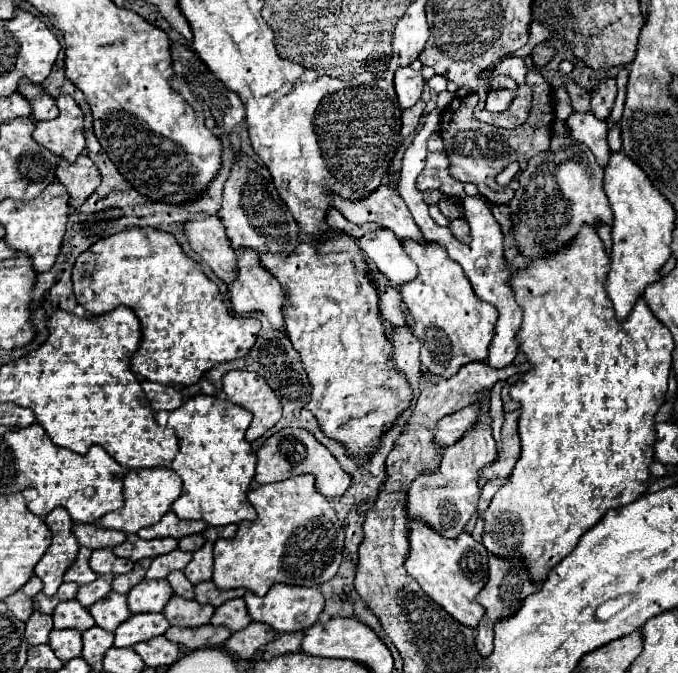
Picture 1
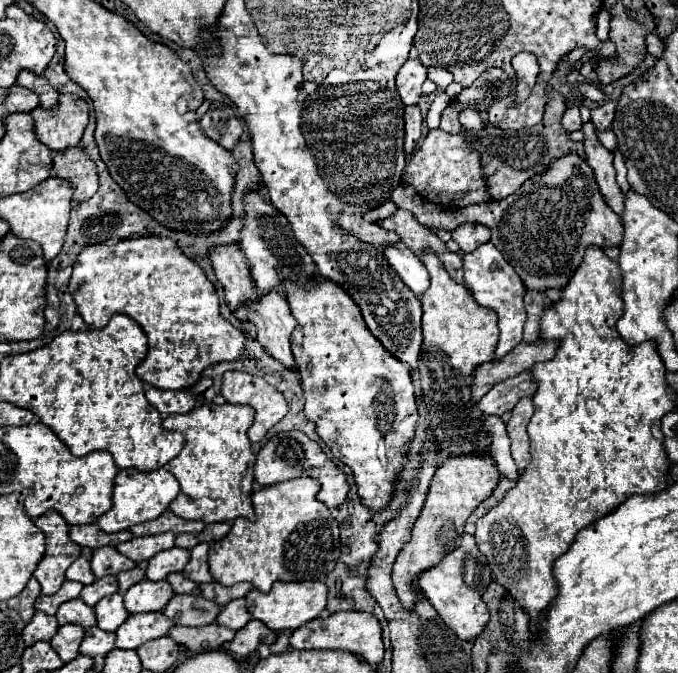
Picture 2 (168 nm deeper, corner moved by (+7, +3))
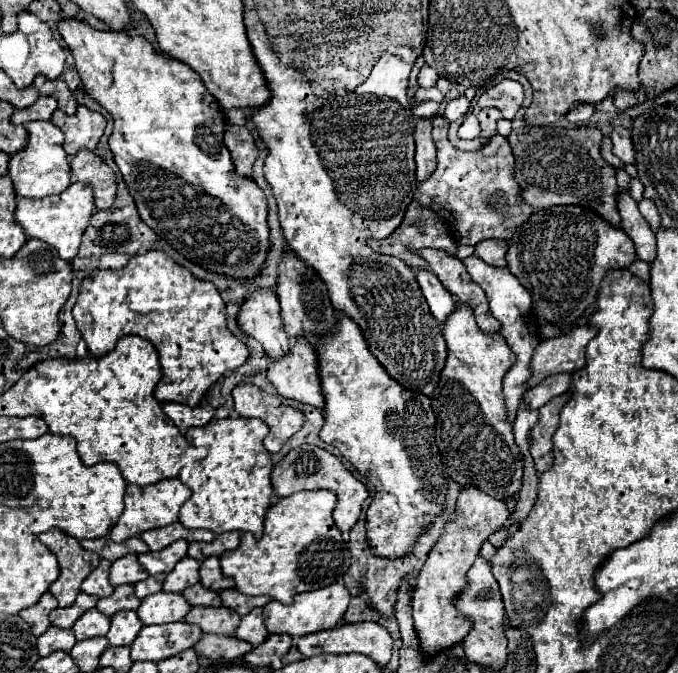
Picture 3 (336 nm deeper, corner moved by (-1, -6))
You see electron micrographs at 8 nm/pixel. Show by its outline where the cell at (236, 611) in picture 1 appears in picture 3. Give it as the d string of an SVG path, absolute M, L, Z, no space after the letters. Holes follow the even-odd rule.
M262 608L250 610L246 616L242 616L240 626L238 626L238 630L236 630L234 636L240 638L240 640L250 642L252 646L258 646L260 642L264 642L266 636L268 636L268 630L266 630L266 626L264 626Z

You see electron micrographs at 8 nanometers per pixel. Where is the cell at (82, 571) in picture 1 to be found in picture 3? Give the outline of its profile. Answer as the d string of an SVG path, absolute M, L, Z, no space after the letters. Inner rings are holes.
M100 560L96 570L92 570L92 574L82 582L82 592L98 596L98 598L110 596L114 588L108 582L108 568L110 568L110 562L108 560Z

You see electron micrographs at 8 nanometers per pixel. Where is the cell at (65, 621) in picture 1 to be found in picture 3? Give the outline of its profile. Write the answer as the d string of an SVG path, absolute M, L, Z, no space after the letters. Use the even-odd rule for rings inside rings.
M92 608L74 622L72 630L78 640L86 640L86 638L96 638L96 636L106 636L108 628L110 628L110 618L98 612L96 608Z

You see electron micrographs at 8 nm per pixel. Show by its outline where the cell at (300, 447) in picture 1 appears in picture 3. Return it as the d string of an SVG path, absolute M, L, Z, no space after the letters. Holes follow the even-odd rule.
M302 444L298 448L292 448L274 466L274 470L272 470L272 488L274 488L274 494L278 498L290 496L290 494L300 492L300 490L320 490L320 488L332 490L338 496L338 504L336 504L336 510L334 510L334 522L342 532L348 532L356 524L356 520L360 516L360 510L362 510L362 502L368 498L366 486L360 480L356 480L344 468L340 458L336 458L328 450L318 448L314 444Z

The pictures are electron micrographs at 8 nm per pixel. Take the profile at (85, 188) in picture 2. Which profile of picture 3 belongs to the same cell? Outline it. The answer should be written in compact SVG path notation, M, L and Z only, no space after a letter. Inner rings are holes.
M80 150L70 158L70 172L74 182L84 182L94 190L96 208L110 208L116 194L114 172L90 150Z

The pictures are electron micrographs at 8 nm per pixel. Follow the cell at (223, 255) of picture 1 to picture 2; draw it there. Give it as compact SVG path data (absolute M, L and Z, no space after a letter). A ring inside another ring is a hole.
M226 245L220 249L214 249L210 253L210 261L214 265L216 277L224 287L226 303L230 311L236 311L238 307L246 305L248 301L260 299L256 293L256 283L250 273L248 259L242 251L238 251L236 245Z

